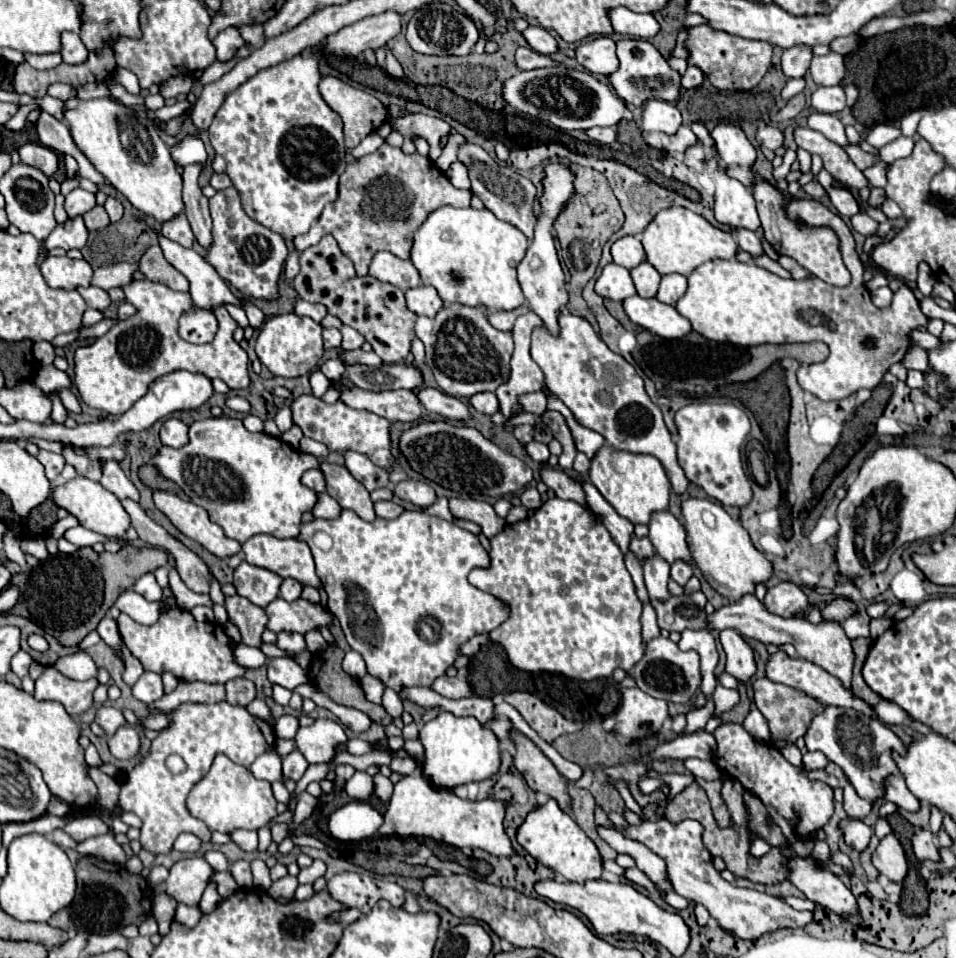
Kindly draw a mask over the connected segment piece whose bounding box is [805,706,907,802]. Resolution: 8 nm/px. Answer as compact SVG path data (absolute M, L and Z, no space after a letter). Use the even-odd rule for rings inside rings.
M827 706L823 714L813 718L805 734L805 746L807 750L823 752L827 760L835 762L845 772L855 792L869 802L883 798L883 780L887 776L899 776L899 768L895 768L891 752L903 752L903 748L907 748L901 738L891 728L887 728L887 724L853 708L839 706Z

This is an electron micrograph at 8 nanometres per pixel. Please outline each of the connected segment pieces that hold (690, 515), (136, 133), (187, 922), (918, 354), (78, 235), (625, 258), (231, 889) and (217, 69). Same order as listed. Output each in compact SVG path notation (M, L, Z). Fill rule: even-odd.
M689 498L683 502L683 526L691 544L691 552L697 568L703 572L705 580L725 596L729 602L739 600L747 592L755 592L757 584L765 584L773 574L773 564L753 546L747 530L733 522L733 518L713 500Z
M69 98L65 104L65 122L77 148L139 212L157 222L173 220L179 212L185 212L181 200L181 174L175 170L169 148L151 120L109 98Z
M179 904L179 908L175 908L175 916L173 916L173 922L179 922L183 924L185 928L193 928L201 918L201 912L199 908L189 908L185 904Z
M911 346L909 348L909 356L903 358L905 368L917 368L923 374L931 374L931 364L929 364L929 352L919 348L919 346Z
M77 216L75 220L67 220L63 226L55 226L55 230L45 238L47 248L61 246L63 250L83 248L87 244L87 228L83 218Z
M623 236L611 246L613 262L623 268L635 268L645 260L645 250L637 236Z
M215 871L209 882L215 882L217 884L218 893L224 896L224 898L229 897L239 889L239 886L228 871Z
M215 60L213 64L209 64L207 68L203 68L203 72L199 76L195 76L195 80L199 80L203 86L211 84L215 80L219 80L219 76L231 72L231 68L235 66L235 60L227 60L227 64L219 64L219 60Z

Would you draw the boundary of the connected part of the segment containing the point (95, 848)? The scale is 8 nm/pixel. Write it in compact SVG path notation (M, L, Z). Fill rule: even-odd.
M103 834L103 836L95 836L95 838L89 838L89 840L77 842L77 846L73 850L79 852L79 854L97 856L97 858L103 858L103 860L115 862L115 864L127 862L123 848L113 840L113 834Z

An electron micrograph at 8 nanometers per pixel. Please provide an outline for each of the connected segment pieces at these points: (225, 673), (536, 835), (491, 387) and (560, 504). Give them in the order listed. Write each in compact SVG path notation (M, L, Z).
M179 606L165 608L153 626L137 624L127 614L119 614L117 626L129 652L149 672L159 674L167 670L175 674L179 680L187 680L187 682L199 680L207 684L213 684L213 682L225 684L231 678L245 674L245 668L237 666L233 660L233 654L231 654L233 646L231 646L229 636L223 632L223 628L219 624L195 622L195 618Z
M551 798L545 804L533 808L517 830L517 842L531 854L539 864L561 874L569 882L585 882L601 876L601 856L595 844L575 824L575 820L561 812L557 802Z
M445 304L437 316L419 316L415 324L417 338L425 344L427 366L431 368L439 388L457 398L469 398L477 392L495 392L509 378L509 360L513 354L513 338L499 332L487 322L485 308L461 304Z
M549 498L533 516L517 522L517 524L507 524L497 536L491 538L491 568L489 570L473 570L469 574L469 582L473 586L477 586L479 590L485 590L497 598L503 598L509 608L511 608L511 616L493 632L489 632L489 638L493 642L499 642L505 652L509 662L525 672L557 672L557 674L565 674L569 678L575 680L597 680L597 678L607 678L613 674L615 668L623 668L623 670L631 670L643 656L639 656L639 640L641 640L641 602L635 596L635 588L631 582L631 576L625 568L623 562L623 554L619 550L619 546L611 540L607 528L603 524L595 524L591 518L591 512L585 510L583 506L575 504L575 502L567 502L567 500L559 500L559 498Z

